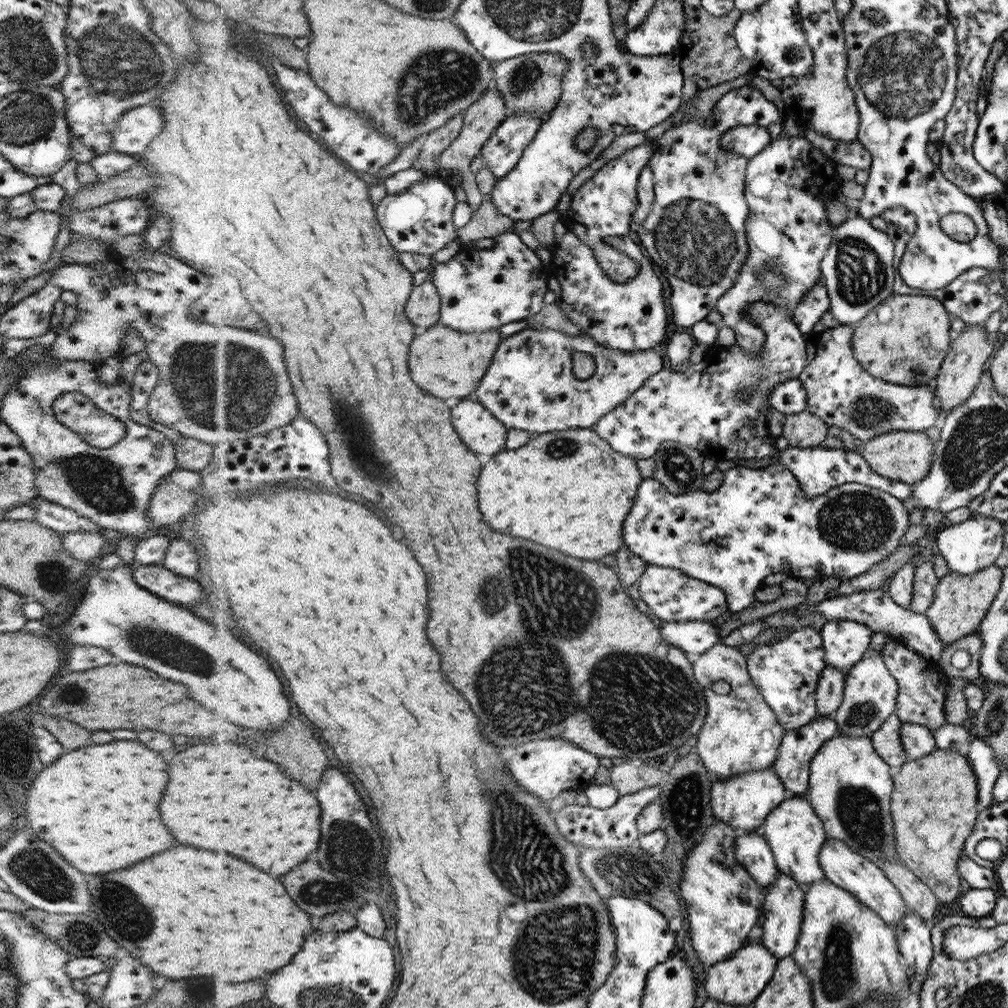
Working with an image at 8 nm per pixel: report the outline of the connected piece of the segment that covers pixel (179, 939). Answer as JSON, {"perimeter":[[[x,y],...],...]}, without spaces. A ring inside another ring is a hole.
{"perimeter":[[[180,844],[180,846],[174,846],[170,850],[156,854],[152,858],[144,858],[142,862],[138,862],[132,868],[108,872],[108,874],[100,876],[100,894],[96,894],[96,876],[88,876],[88,890],[92,894],[92,912],[96,914],[98,922],[104,926],[104,930],[108,932],[108,936],[116,942],[116,945],[126,948],[134,958],[138,958],[152,972],[174,978],[174,980],[188,978],[188,976],[212,976],[212,974],[228,974],[230,980],[234,980],[234,982],[246,982],[246,980],[262,978],[268,972],[276,972],[276,970],[292,964],[294,956],[298,952],[302,952],[302,946],[306,944],[308,934],[314,932],[312,916],[308,912],[304,912],[290,898],[286,886],[278,878],[274,878],[272,874],[268,874],[264,870],[258,870],[250,862],[244,862],[244,860],[240,860],[240,858],[228,854],[228,852],[206,852],[206,850],[200,850],[200,848]]]}

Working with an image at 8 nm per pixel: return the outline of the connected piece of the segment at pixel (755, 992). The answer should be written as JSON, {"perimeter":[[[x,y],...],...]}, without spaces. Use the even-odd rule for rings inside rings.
{"perimeter":[[[759,934],[755,935],[746,948],[740,948],[740,952],[732,953],[727,959],[712,965],[708,969],[706,977],[706,995],[712,1000],[720,1001],[737,1007],[751,1007],[759,998],[771,979],[775,976],[775,968],[778,960],[768,948],[760,942]]]}

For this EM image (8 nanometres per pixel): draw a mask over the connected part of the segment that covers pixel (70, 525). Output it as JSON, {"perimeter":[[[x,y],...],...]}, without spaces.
{"perimeter":[[[44,498],[32,501],[35,505],[35,521],[42,526],[65,535],[67,532],[102,532],[103,529],[93,520],[74,512],[71,508],[60,506]]]}

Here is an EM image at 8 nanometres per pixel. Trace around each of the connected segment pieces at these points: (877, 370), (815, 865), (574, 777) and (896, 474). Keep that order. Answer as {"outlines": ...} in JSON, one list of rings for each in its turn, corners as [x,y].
{"outlines":[[[[894,295],[886,299],[874,310],[870,311],[858,326],[852,327],[855,334],[852,336],[852,349],[855,350],[856,361],[872,376],[879,377],[889,384],[908,387],[937,385],[940,364],[948,354],[950,347],[950,318],[941,300],[922,295]]],[[[791,796],[774,808],[761,830],[766,844],[770,846],[780,874],[791,876],[802,888],[826,880],[823,866],[820,865],[819,852],[827,843],[827,832],[811,801],[802,796]]],[[[536,740],[532,744],[522,744],[514,750],[514,756],[506,764],[510,776],[521,788],[544,802],[556,798],[564,790],[578,790],[578,774],[580,788],[587,789],[593,784],[592,778],[595,778],[598,766],[600,760],[596,758],[595,753],[588,752],[570,740]]],[[[897,430],[876,435],[863,444],[862,457],[866,458],[868,465],[880,476],[895,481],[904,481],[914,485],[931,472],[934,463],[934,443],[924,431],[912,432]]]]}

